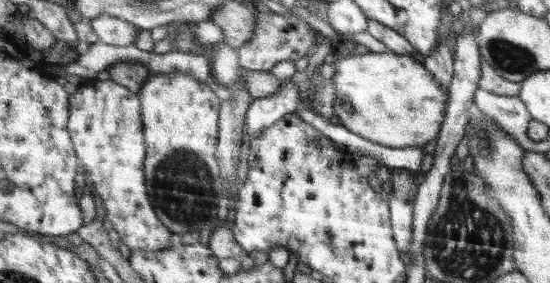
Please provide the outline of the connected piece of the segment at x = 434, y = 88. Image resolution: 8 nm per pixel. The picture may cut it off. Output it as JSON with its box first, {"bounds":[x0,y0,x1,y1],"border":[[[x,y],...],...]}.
{"bounds":[332,51,449,148],"border":[[[392,51],[336,57],[333,63],[335,73],[332,80],[337,98],[335,115],[350,132],[392,148],[422,147],[439,137],[449,103],[449,88],[436,82],[435,75],[424,63],[410,55],[398,55]]]}

